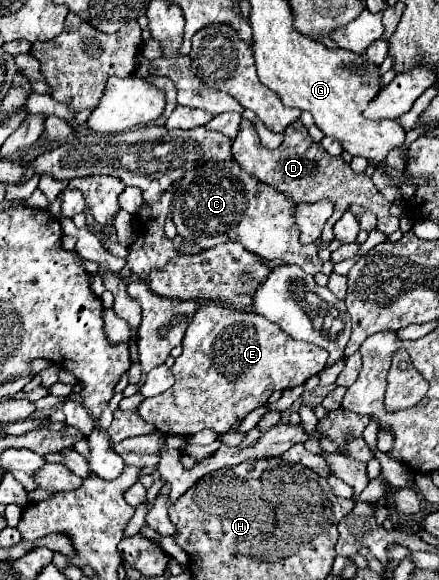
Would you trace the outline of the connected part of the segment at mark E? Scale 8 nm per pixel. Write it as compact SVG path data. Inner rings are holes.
M206 302L194 314L184 340L184 352L176 358L172 374L176 382L170 390L144 398L138 416L152 422L162 434L192 436L204 428L226 432L236 418L244 418L254 408L268 402L274 390L304 384L310 376L324 370L328 352L320 346L292 340L278 324L254 312L224 308Z

